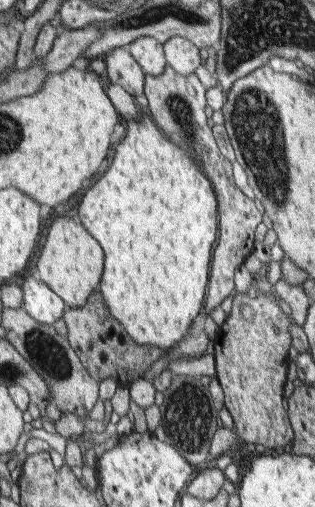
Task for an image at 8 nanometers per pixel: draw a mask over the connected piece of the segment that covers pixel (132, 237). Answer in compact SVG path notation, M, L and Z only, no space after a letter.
M144 110L138 119L129 119L126 122L127 134L122 142L115 144L116 154L112 165L104 173L102 178L96 182L92 188L86 191L84 199L80 203L80 219L82 224L97 240L105 251L105 271L103 279L101 279L100 291L105 299L108 307L108 313L114 316L114 319L124 327L124 331L132 337L132 341L136 345L156 345L158 349L169 350L176 342L180 342L188 336L188 329L193 324L194 319L198 317L204 307L204 300L208 289L210 277L212 255L212 245L216 241L218 234L217 227L219 225L219 201L217 200L214 188L210 180L204 175L199 168L199 163L195 159L195 155L183 147L177 146L164 131L158 127L157 123L151 119L147 110Z

